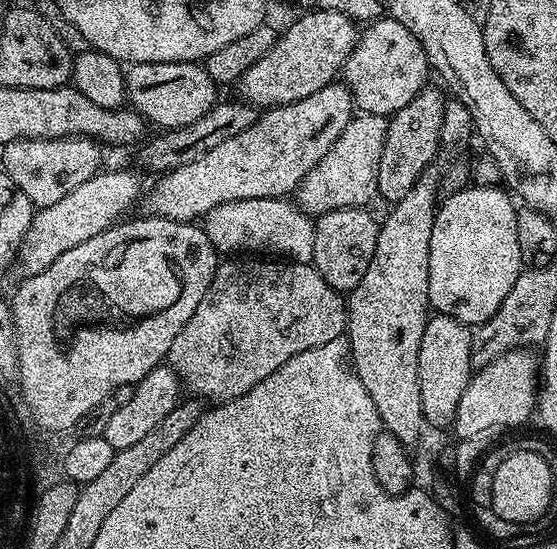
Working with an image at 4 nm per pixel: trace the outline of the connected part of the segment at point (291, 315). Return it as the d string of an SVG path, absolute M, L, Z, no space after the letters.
M226 259L219 264L208 291L204 291L204 299L200 299L196 311L192 311L192 319L188 319L188 323L184 323L184 327L180 327L180 335L176 335L176 339L172 339L172 347L166 353L166 361L177 375L181 388L185 392L187 389L190 392L187 394L206 403L235 401L240 395L252 391L252 387L256 387L256 383L260 383L260 379L268 379L268 375L272 375L272 371L276 371L276 367L284 367L284 363L288 363L288 359L292 359L292 355L300 355L300 351L312 351L312 347L332 343L332 339L346 333L347 302L344 300L343 294L337 293L332 287L328 287L328 283L324 283L324 279L315 271L313 264L295 264L286 259L238 260L242 259Z

